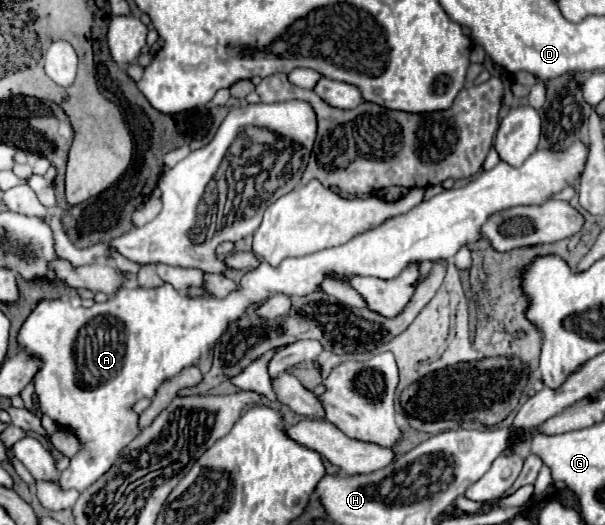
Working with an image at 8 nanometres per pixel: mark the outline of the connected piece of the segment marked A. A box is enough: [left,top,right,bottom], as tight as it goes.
[18,140,588,492]

